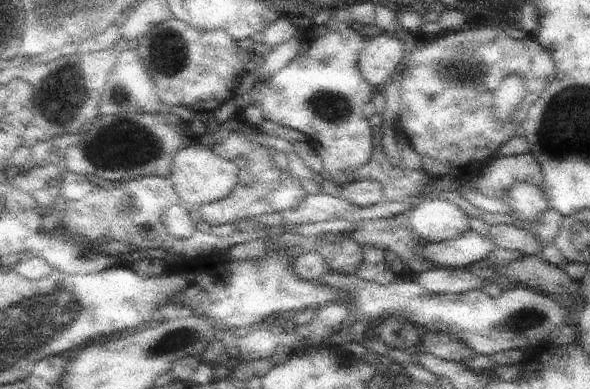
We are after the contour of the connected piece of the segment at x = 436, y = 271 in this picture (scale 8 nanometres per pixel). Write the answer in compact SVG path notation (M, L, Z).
M436 267L420 272L416 281L430 293L437 294L464 293L483 283L480 277L472 275L466 268Z

